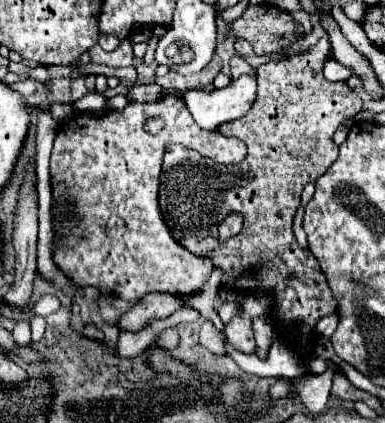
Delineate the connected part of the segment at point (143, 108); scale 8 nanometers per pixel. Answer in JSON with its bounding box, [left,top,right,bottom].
[51,94,247,298]

